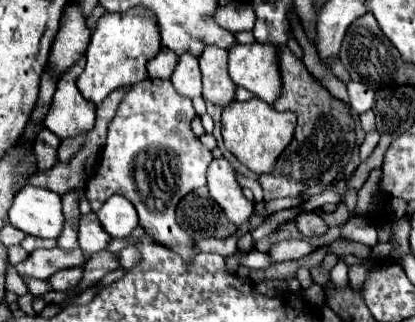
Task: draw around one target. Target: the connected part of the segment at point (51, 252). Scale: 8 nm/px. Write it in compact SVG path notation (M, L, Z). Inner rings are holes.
M60 247L54 249L36 249L26 257L26 261L18 263L16 269L20 275L36 277L36 279L50 279L60 269L78 267L86 261L84 253L80 249L64 251Z

